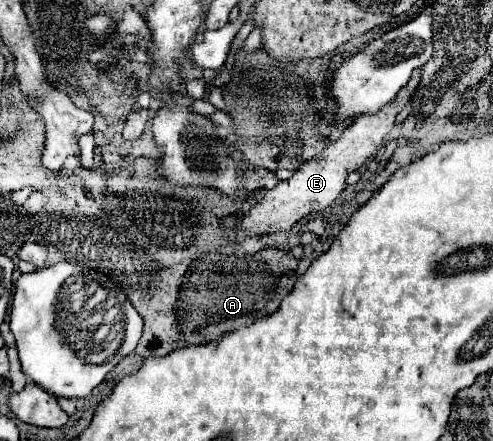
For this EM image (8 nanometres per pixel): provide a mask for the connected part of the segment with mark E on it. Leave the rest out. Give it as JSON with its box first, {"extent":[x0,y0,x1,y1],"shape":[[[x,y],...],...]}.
{"extent":[238,71,420,235],"shape":[[[414,71],[406,87],[398,91],[396,99],[392,103],[386,103],[378,113],[360,115],[352,125],[348,125],[336,141],[332,141],[320,155],[306,161],[288,181],[280,181],[274,189],[266,191],[266,195],[238,221],[238,229],[250,231],[256,235],[270,235],[278,231],[288,231],[296,221],[306,217],[312,211],[324,211],[328,205],[336,201],[336,197],[346,189],[346,177],[348,173],[360,169],[366,159],[374,155],[374,151],[380,147],[384,137],[390,133],[390,129],[396,123],[398,113],[406,107],[406,103],[412,97],[412,91],[420,83],[420,71]]]}

